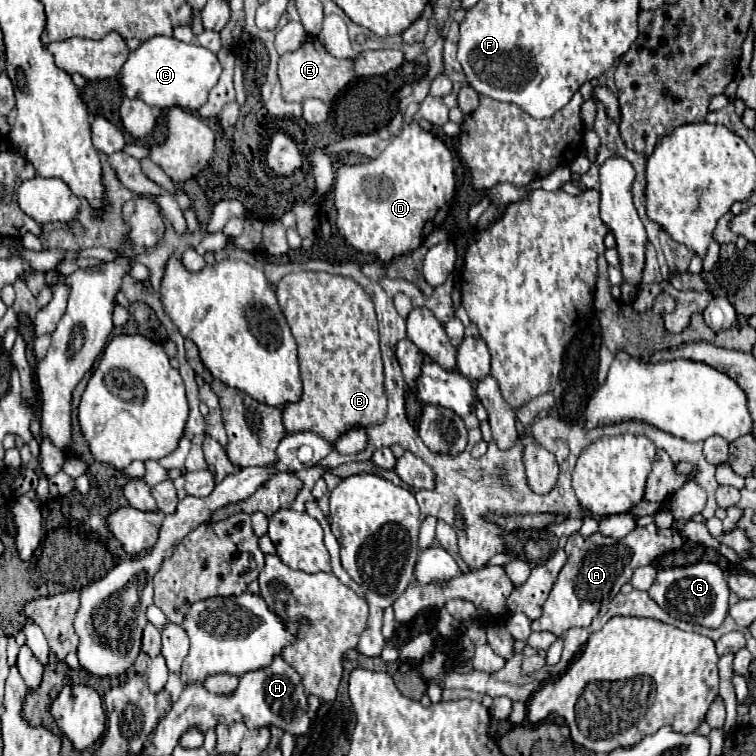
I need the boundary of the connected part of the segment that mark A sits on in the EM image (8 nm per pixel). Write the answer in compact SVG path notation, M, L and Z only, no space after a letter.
M654 524L648 526L636 526L628 536L624 538L608 538L600 532L582 538L578 532L568 536L568 544L564 546L568 562L562 568L558 580L554 582L554 588L544 604L544 612L540 618L532 620L532 630L546 630L554 636L562 636L566 630L574 626L590 626L594 616L598 614L602 600L612 600L620 588L630 582L636 568L650 564L656 556L678 550L682 546L680 532L668 528L658 530Z

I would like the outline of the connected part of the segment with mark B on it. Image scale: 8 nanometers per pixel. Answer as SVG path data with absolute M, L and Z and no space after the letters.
M294 272L286 274L278 282L276 296L298 344L300 376L304 384L302 400L298 404L288 404L282 410L286 432L290 434L310 430L326 438L328 442L334 442L348 428L366 428L370 424L380 424L386 412L386 390L378 346L378 320L368 292L346 276L334 276L326 272Z

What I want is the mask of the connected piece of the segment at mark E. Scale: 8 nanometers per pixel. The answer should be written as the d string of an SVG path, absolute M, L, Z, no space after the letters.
M306 36L306 42L288 54L282 54L278 60L278 80L282 84L284 102L304 102L308 98L318 98L326 104L356 76L354 60L334 58L316 36Z

